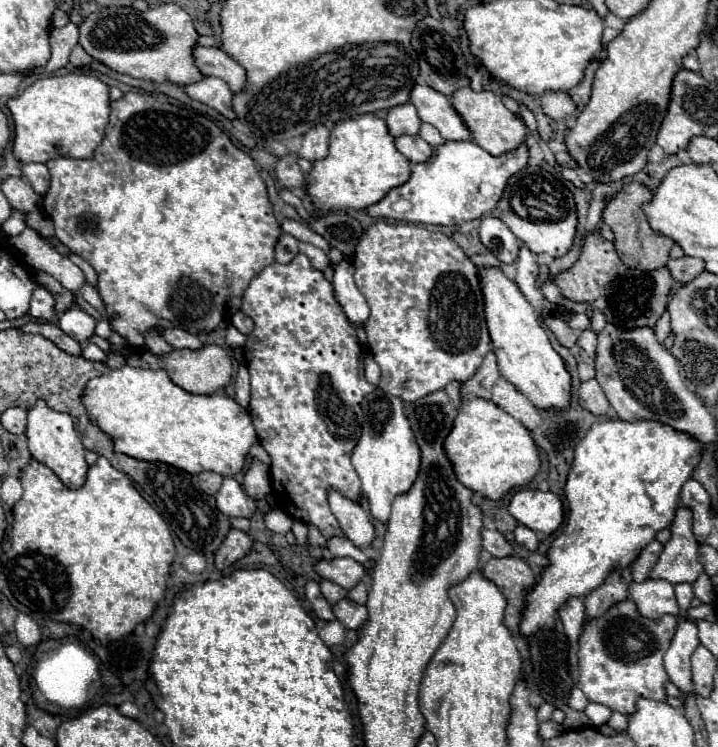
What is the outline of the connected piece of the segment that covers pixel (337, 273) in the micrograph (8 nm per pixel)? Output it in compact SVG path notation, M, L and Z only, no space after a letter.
M344 259L336 265L332 279L334 299L338 301L340 309L346 313L346 319L350 321L352 327L364 327L370 317L370 309L362 293L356 289L352 275L354 275L354 267L350 265L350 261Z

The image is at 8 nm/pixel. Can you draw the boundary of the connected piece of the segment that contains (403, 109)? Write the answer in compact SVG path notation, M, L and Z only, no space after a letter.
M406 103L406 105L396 105L394 109L386 111L384 117L388 131L392 137L400 137L400 135L416 135L420 129L420 119L418 113L414 109L414 105Z

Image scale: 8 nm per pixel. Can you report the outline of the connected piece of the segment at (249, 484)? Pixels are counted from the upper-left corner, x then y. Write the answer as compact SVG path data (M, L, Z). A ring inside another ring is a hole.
M256 457L252 459L252 465L248 467L248 471L244 473L244 489L252 499L264 499L272 489L270 471Z

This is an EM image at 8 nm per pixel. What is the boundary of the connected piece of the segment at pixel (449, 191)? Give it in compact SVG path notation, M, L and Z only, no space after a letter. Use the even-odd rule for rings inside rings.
M446 141L434 147L432 157L426 163L412 165L412 175L404 185L394 187L388 195L366 211L372 217L388 217L408 223L432 223L432 225L458 225L472 221L492 211L502 197L508 179L528 165L528 145L522 143L510 153L498 157L486 153L476 143Z

